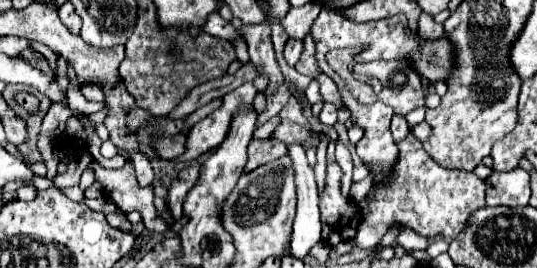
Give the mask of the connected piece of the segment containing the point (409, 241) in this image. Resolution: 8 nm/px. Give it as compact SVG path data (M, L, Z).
M403 228L401 234L397 236L397 244L403 246L405 250L413 252L413 250L425 250L429 246L429 238L417 236L415 232L411 232L411 228Z

